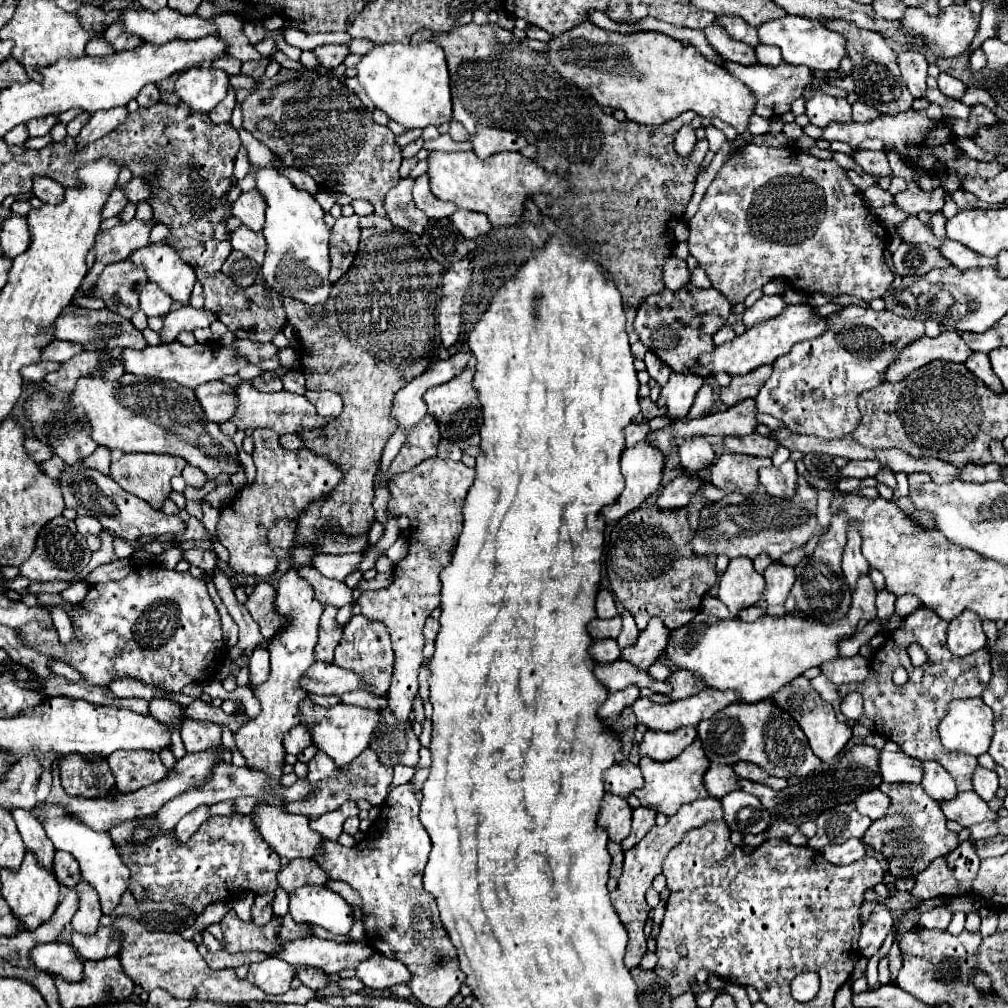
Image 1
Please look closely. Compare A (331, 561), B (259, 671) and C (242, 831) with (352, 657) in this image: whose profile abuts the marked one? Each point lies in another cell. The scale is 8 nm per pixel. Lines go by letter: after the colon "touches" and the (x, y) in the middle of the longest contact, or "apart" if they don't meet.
A: apart
B: apart
C: apart

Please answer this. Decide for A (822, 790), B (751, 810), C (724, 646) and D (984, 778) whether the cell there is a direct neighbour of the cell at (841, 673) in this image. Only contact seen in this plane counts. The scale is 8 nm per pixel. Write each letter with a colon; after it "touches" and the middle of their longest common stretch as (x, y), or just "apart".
A: apart
B: apart
C: touches (829, 661)
D: apart

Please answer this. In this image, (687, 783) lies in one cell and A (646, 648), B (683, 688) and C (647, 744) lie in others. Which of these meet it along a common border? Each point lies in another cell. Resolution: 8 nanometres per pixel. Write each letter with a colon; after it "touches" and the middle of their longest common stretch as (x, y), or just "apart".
A: apart
B: apart
C: touches (672, 758)

